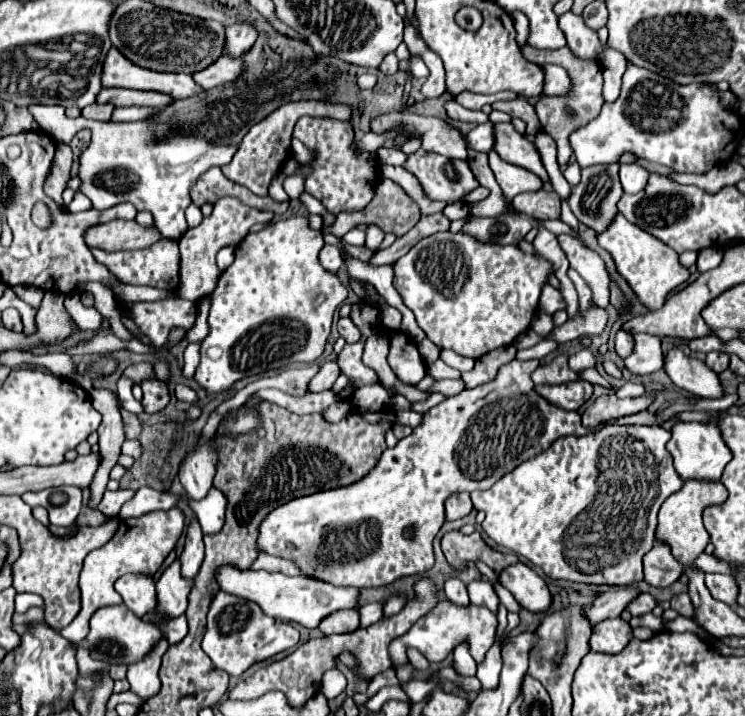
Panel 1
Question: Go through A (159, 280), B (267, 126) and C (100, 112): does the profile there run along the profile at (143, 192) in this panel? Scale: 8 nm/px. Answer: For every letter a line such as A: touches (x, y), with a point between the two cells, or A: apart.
A: touches (170, 238)
B: touches (231, 157)
C: touches (95, 119)

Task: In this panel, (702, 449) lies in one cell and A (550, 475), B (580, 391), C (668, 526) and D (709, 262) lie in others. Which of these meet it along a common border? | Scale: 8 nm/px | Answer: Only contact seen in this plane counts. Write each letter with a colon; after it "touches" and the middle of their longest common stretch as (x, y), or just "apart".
A: touches (672, 457)
B: apart
C: touches (702, 480)
D: apart

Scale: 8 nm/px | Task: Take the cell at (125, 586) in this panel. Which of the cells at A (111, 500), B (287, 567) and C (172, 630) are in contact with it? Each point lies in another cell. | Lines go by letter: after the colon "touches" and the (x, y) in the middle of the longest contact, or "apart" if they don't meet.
A: apart
B: apart
C: apart

